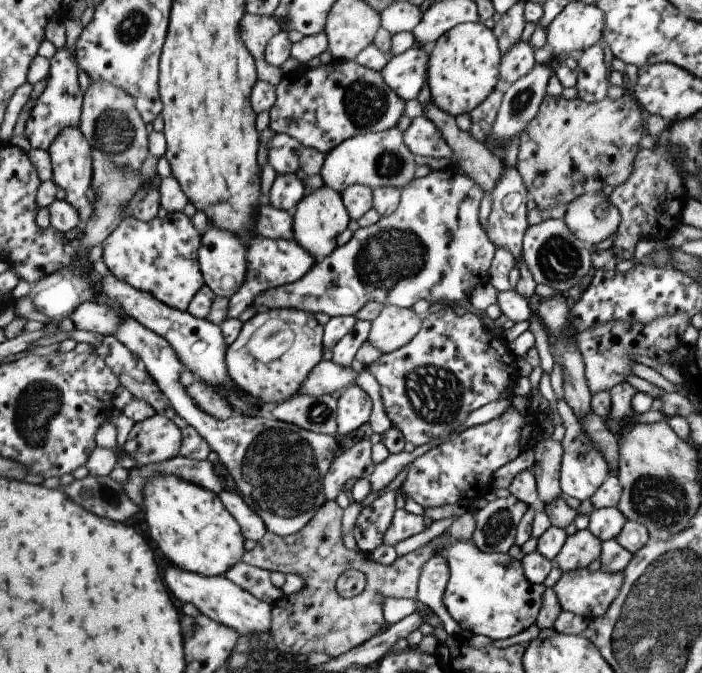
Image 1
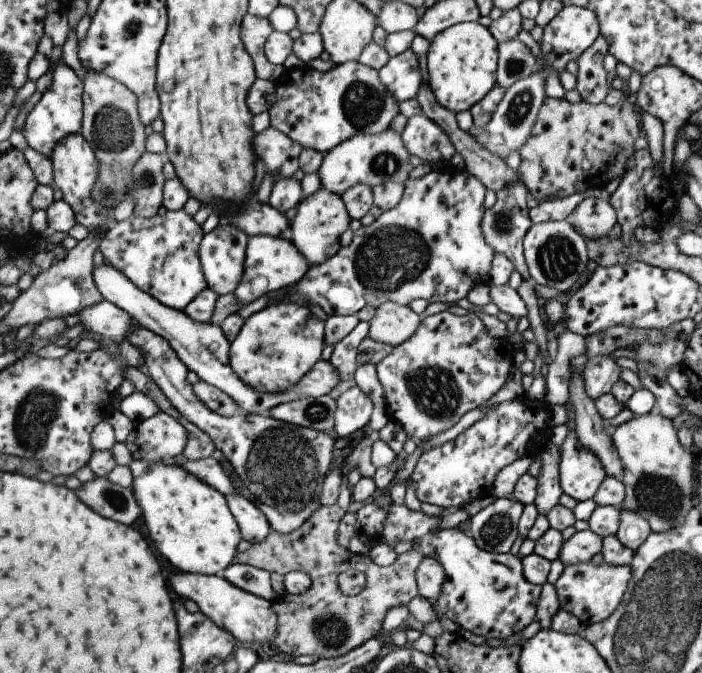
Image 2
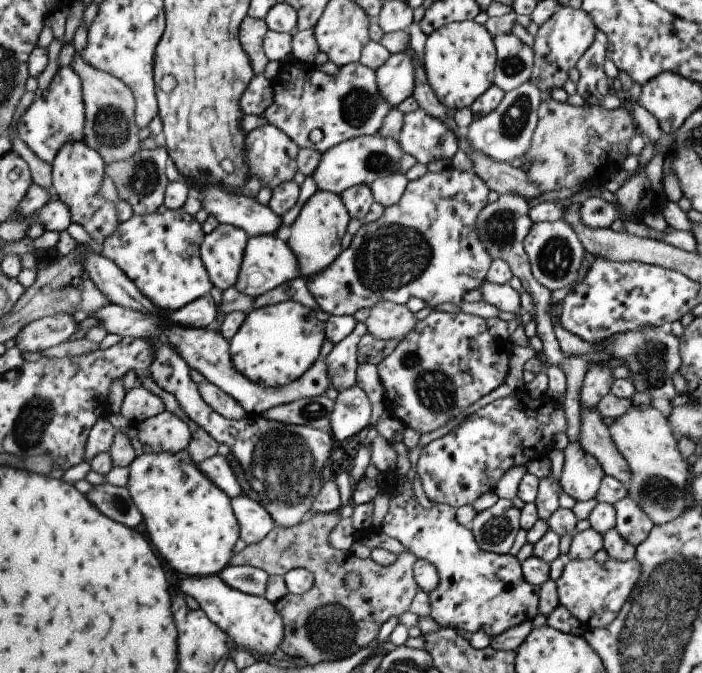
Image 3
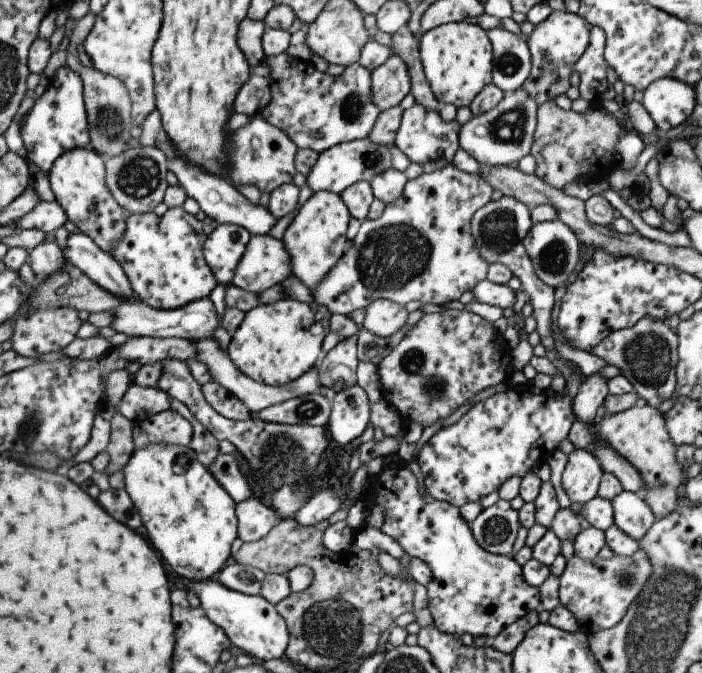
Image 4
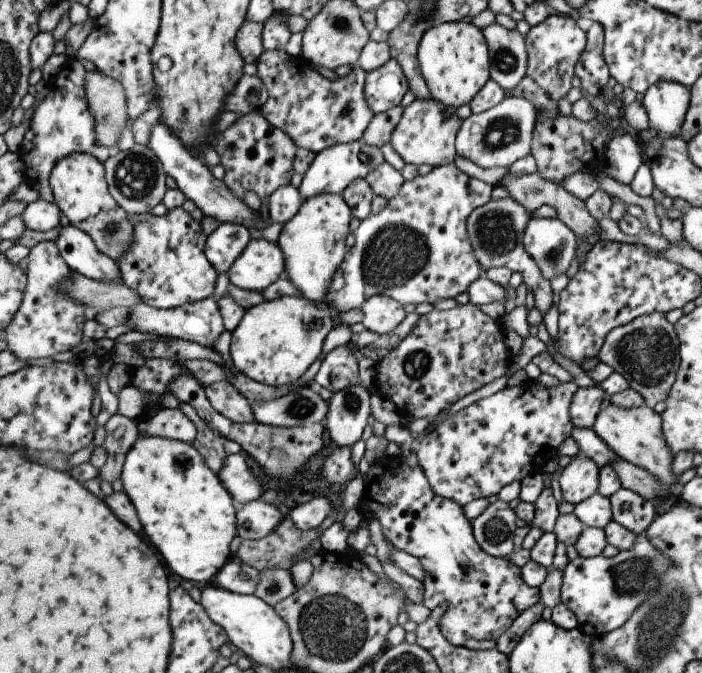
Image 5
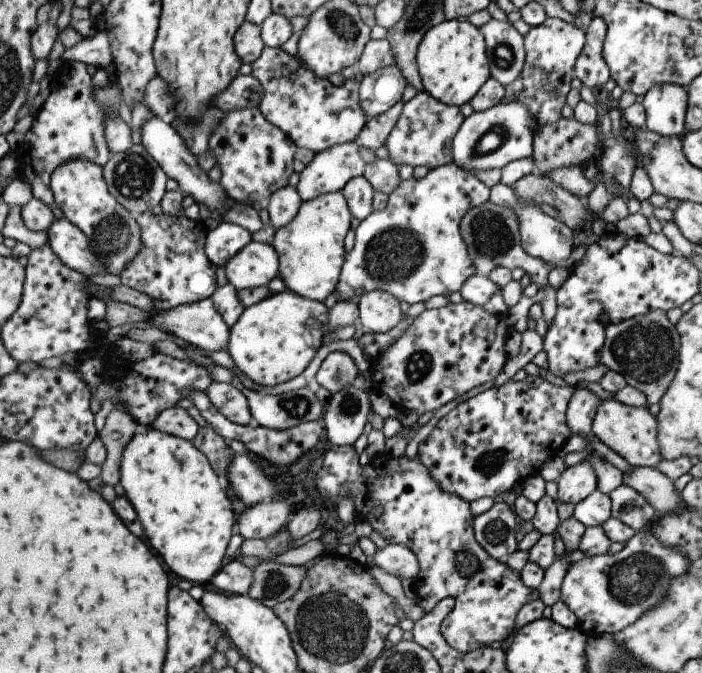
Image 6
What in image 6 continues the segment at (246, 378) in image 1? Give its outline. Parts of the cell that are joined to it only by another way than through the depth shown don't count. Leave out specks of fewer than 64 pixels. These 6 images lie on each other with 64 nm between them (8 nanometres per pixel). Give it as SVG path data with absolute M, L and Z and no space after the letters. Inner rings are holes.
M282 291L270 294L261 302L243 309L239 318L229 329L227 354L233 360L235 368L245 374L249 380L261 386L274 386L298 376L311 362L315 352L325 340L325 323L327 322L328 309L322 302L307 300L291 291Z

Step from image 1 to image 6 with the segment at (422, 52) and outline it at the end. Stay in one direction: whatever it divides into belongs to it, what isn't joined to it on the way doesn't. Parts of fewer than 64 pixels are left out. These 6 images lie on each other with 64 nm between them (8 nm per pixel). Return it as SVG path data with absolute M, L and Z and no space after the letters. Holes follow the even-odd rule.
M396 64L362 77L359 83L359 108L365 118L373 118L397 104L406 80Z

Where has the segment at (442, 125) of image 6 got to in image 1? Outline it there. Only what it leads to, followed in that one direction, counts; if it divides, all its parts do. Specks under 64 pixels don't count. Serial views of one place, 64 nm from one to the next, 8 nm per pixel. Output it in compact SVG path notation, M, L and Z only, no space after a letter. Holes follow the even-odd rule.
M423 115L410 120L409 126L402 133L402 142L413 156L452 159L451 150L440 131Z

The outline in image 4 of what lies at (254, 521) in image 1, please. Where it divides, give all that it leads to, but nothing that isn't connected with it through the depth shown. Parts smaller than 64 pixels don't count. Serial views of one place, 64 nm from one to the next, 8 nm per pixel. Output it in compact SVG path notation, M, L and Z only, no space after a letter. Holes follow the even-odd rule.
M250 497L234 504L236 517L236 538L242 543L257 541L270 532L280 518L271 507L265 507L259 500Z

